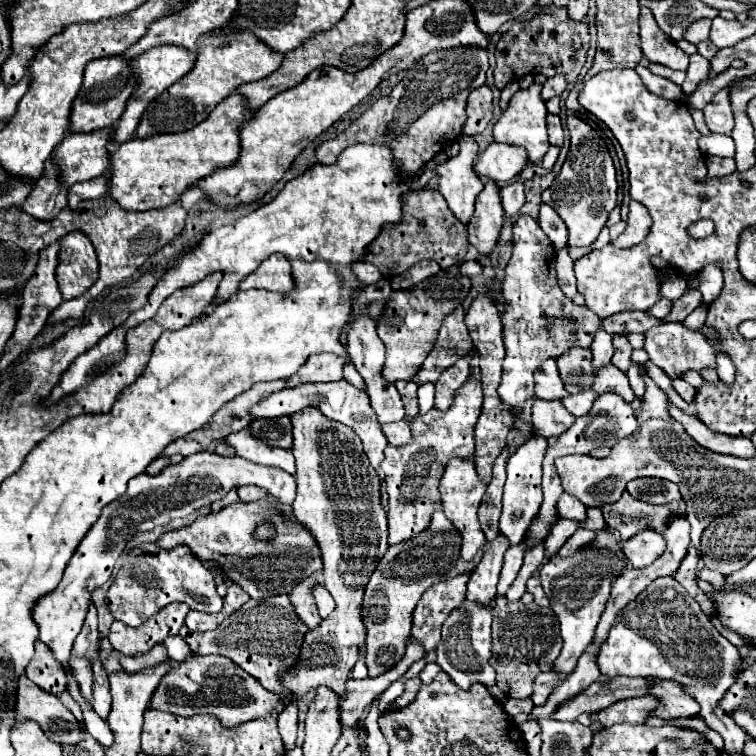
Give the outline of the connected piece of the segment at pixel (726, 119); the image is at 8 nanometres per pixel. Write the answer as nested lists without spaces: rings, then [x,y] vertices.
[[[720,90],[718,94],[714,94],[704,108],[703,114],[705,122],[712,132],[730,134],[734,128],[734,118],[732,118],[732,110],[730,110],[728,90]]]

